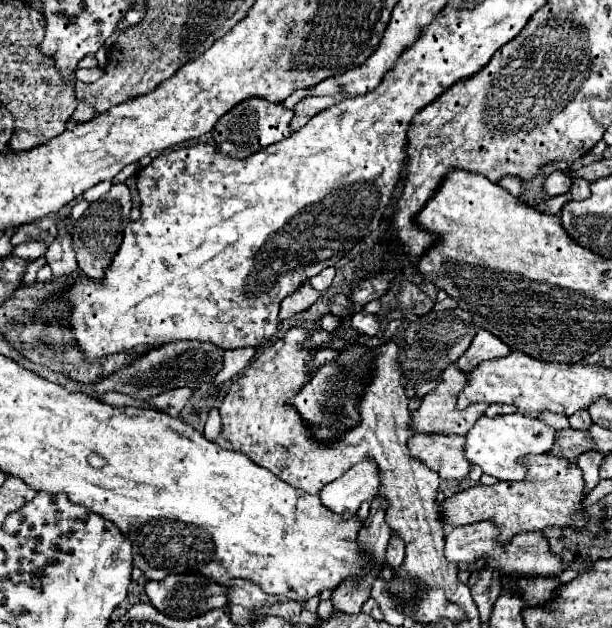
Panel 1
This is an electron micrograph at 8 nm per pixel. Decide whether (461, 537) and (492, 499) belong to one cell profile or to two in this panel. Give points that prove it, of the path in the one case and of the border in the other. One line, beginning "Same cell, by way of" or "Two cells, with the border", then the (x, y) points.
Two cells, with the border (449, 529), (452, 527), (468, 526), (482, 521), (494, 521), (500, 530), (499, 540), (502, 543), (510, 541)

